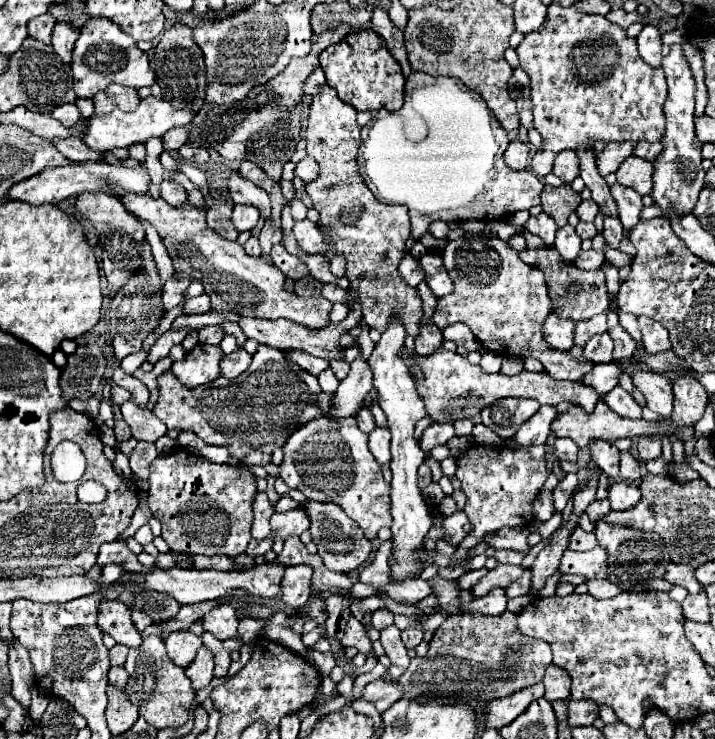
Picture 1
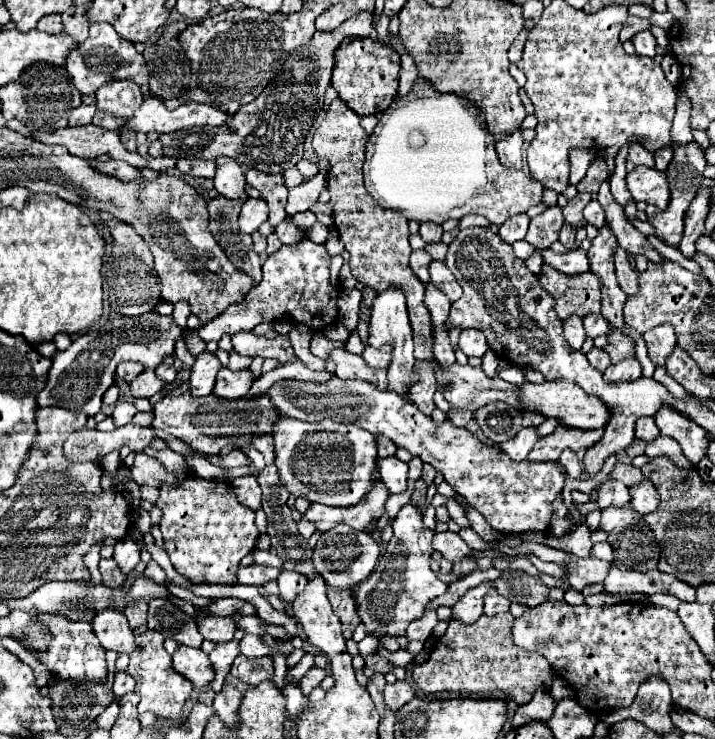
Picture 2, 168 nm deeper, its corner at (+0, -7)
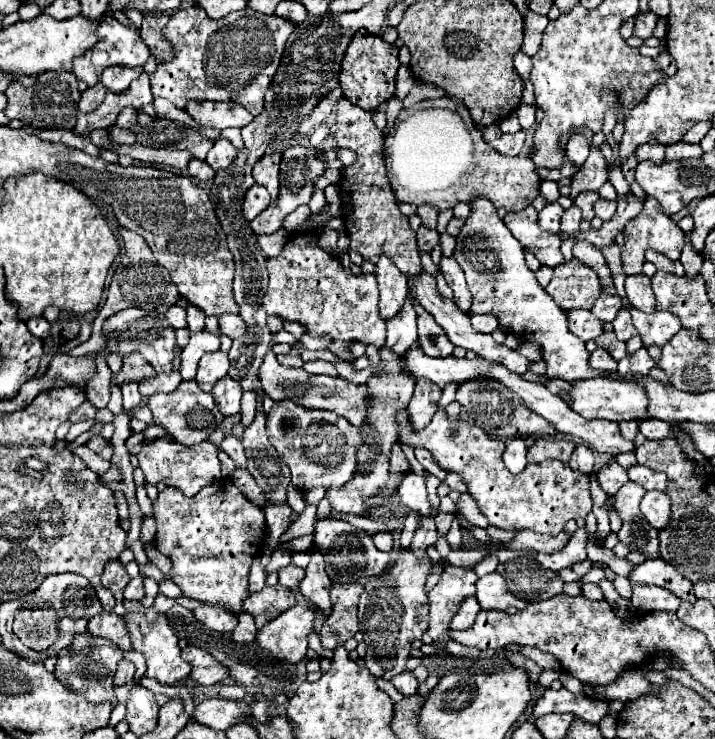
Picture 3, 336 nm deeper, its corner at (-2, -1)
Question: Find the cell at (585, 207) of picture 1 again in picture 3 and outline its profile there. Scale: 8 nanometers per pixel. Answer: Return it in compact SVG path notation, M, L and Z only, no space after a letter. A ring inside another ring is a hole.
M598 199L594 205L594 213L602 219L602 221L610 221L612 215L616 211L616 201L606 201L606 199Z

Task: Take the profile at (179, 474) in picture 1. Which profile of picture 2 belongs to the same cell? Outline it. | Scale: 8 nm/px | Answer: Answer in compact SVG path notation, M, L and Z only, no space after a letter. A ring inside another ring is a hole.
M190 477L178 487L162 485L156 505L162 511L160 531L164 537L164 549L170 557L174 569L182 577L190 579L192 583L236 585L238 565L240 565L242 557L246 557L254 549L260 531L254 525L254 511L250 511L248 507L242 507L242 503L238 503L232 485L224 483L224 481L218 483L218 481L206 481L200 477Z

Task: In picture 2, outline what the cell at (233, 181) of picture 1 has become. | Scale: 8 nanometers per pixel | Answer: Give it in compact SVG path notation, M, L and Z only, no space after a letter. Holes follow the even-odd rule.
M218 157L216 161L216 175L214 175L214 189L228 199L240 199L246 195L246 181L242 167L230 157Z

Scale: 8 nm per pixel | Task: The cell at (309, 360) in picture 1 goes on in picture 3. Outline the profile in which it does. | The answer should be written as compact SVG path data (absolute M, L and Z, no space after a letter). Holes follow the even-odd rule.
M224 315L220 317L220 333L230 339L242 339L246 335L246 325L238 315Z

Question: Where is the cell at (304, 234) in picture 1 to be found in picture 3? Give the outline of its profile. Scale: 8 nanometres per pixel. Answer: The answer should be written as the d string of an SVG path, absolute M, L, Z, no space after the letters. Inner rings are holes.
M310 237L310 239L290 239L282 253L274 259L268 259L268 289L264 293L264 311L268 315L278 315L286 321L296 321L300 325L306 327L306 333L316 337L316 335L324 335L328 333L334 343L328 347L330 351L334 351L338 357L342 359L352 359L350 353L346 351L346 343L348 341L362 341L362 343L372 343L374 347L380 349L380 345L384 345L386 339L386 325L384 319L378 313L378 287L376 287L376 277L374 275L366 275L362 273L362 277L352 275L352 271L342 269L340 261L334 259L332 255L328 255L326 251L322 251L318 247L318 239Z

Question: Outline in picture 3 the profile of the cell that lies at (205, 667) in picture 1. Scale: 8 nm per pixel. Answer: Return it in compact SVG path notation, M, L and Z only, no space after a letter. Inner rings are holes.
M240 613L238 615L238 627L232 631L232 641L234 643L242 643L248 645L254 641L256 635L256 625L254 625L254 617L250 613Z

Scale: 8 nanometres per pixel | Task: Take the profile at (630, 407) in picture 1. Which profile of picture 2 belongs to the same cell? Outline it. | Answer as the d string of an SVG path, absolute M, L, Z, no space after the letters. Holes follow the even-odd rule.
M642 417L642 419L638 419L638 423L636 423L636 437L638 437L638 439L650 443L650 441L654 441L658 435L660 435L660 431L658 431L658 427L656 427L656 423L654 423L652 417Z

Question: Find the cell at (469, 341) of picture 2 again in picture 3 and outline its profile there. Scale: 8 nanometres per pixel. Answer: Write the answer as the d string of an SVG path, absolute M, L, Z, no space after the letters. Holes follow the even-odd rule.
M470 315L470 323L480 333L492 333L494 329L498 329L498 321L492 315Z

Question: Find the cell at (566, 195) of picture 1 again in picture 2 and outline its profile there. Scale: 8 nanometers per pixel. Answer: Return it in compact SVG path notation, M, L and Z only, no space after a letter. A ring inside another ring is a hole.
M578 193L566 207L564 207L564 219L572 227L586 227L586 221L582 217L582 209L592 201L590 193Z

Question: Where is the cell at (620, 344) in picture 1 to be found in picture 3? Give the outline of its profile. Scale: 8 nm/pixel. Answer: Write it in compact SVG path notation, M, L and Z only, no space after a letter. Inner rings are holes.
M602 333L602 335L596 337L594 341L596 341L598 347L606 349L616 361L620 361L620 359L624 359L624 357L628 355L628 351L626 351L626 343L620 341L614 333Z

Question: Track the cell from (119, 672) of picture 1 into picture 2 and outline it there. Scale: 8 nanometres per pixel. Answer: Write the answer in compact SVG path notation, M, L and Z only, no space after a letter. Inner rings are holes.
M116 671L116 679L114 679L114 695L122 697L128 691L134 691L134 679L130 673L126 671Z

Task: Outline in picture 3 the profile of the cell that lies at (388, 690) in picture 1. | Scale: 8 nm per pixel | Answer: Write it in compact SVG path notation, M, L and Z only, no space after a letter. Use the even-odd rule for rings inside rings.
M400 673L392 677L392 685L402 693L402 695L414 695L418 689L418 679L412 673Z

